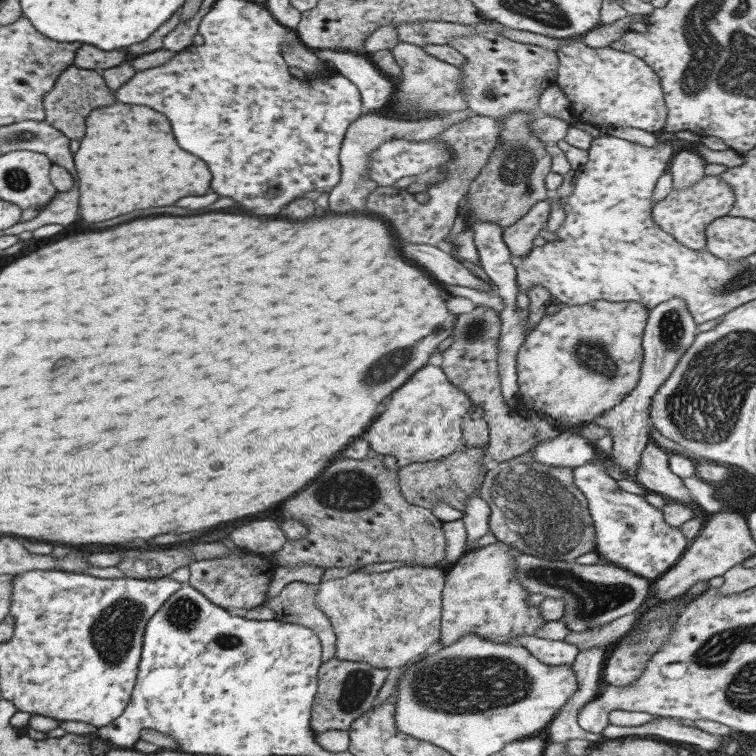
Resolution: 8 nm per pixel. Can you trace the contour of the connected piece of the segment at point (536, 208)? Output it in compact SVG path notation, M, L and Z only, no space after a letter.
M547 200L539 201L525 215L503 229L502 239L511 256L526 257L533 248L532 240L546 226L549 209L550 203Z

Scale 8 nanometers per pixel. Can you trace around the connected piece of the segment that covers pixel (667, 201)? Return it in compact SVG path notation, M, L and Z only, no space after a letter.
M703 175L696 183L685 189L671 189L663 199L652 205L651 219L669 233L677 242L692 250L705 248L705 226L721 216L727 215L733 204L731 187L717 175Z

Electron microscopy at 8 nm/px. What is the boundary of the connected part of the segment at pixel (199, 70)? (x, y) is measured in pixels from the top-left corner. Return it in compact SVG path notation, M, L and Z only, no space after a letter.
M263 16L263 22L257 22L257 32L247 32L247 38L243 38L243 48L231 48L223 46L223 44L199 44L197 47L186 47L184 50L177 51L177 54L169 58L163 65L147 68L141 71L134 71L134 75L124 82L119 88L113 91L115 101L125 104L143 105L163 112L165 118L171 124L173 136L177 140L177 146L181 144L181 150L187 150L189 154L197 156L199 160L203 158L203 162L207 164L209 172L211 172L211 188L215 194L219 196L229 196L233 198L241 210L251 212L251 214L265 214L265 216L273 216L281 210L281 206L285 206L289 200L309 192L309 190L317 190L317 192L329 192L340 177L340 164L338 154L340 151L341 140L347 127L361 111L363 114L376 112L389 103L391 94L395 90L395 79L391 79L381 73L375 65L369 60L367 53L358 53L351 51L341 51L339 49L327 49L324 53L317 52L324 58L324 62L334 70L331 76L306 76L303 80L297 79L288 73L287 65L281 56L281 40L283 40L283 25L273 18L273 16Z

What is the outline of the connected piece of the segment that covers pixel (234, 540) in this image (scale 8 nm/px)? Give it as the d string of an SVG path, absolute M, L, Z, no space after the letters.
M255 520L235 528L227 541L253 553L275 553L287 541L278 520Z

